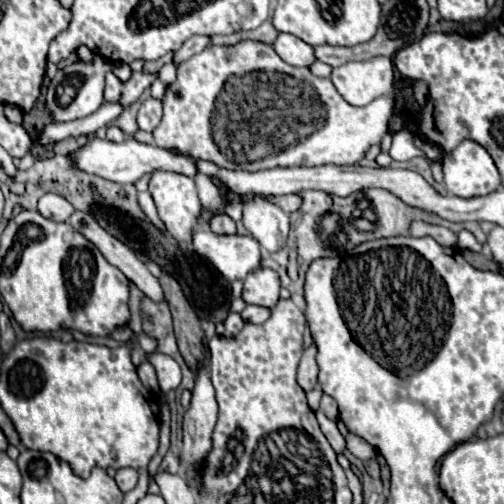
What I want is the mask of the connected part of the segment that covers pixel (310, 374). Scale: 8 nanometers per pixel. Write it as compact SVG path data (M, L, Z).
M308 346L302 354L300 366L298 366L298 384L304 392L310 392L316 386L318 378L318 364L316 364L316 346Z

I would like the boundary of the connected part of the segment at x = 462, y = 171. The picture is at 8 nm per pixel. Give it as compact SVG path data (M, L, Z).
M464 140L454 152L444 154L444 184L460 198L486 196L500 188L500 174L480 144Z

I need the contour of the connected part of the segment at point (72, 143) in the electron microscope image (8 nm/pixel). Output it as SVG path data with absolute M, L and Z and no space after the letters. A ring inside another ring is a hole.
M78 136L78 138L66 138L54 144L54 152L56 154L68 154L72 152L72 148L80 148L80 144L86 144L88 138L86 136Z

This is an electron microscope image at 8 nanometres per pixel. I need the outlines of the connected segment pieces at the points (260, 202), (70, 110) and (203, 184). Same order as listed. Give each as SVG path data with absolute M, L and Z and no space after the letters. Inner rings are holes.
M260 196L246 198L242 222L264 250L280 252L286 246L290 220L276 204L270 204Z
M94 54L90 62L78 60L70 66L64 66L56 72L56 76L50 80L48 94L46 94L46 104L52 112L54 122L70 122L84 118L92 112L96 112L104 104L104 76L112 70L112 62L104 60L100 54Z
M196 170L194 182L196 182L198 196L200 196L200 202L202 202L204 208L208 208L208 210L220 210L220 208L226 206L226 196L212 184L212 180L206 174Z

